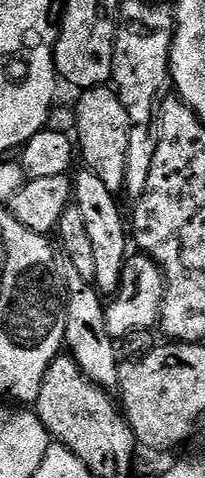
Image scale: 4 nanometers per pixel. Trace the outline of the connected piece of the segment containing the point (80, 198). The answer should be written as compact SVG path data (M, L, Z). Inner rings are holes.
M88 169L79 171L72 176L71 182L75 206L82 211L83 218L87 220L87 233L90 234L91 246L95 253L95 277L92 282L102 296L112 297L117 294L125 262L131 254L131 248L129 248L129 243L131 247L131 231L127 226L127 215L126 212L125 215L121 212L115 192L107 189L103 181L99 181L94 171Z

